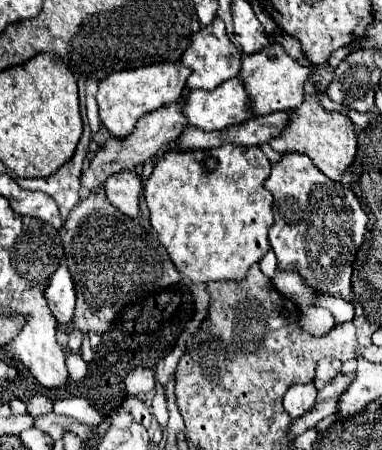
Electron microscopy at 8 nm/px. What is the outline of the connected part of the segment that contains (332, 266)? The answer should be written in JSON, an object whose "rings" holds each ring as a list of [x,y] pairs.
{"rings":[[[300,153],[284,155],[280,163],[272,165],[272,173],[266,179],[266,189],[274,195],[276,223],[270,229],[270,241],[272,241],[272,251],[276,253],[276,259],[278,259],[278,269],[280,271],[298,271],[304,279],[306,287],[312,289],[314,293],[340,297],[340,299],[356,305],[362,313],[362,305],[356,303],[356,299],[352,295],[352,263],[354,263],[354,257],[366,235],[366,227],[360,229],[360,227],[356,227],[356,223],[352,227],[352,215],[366,215],[358,197],[342,183],[328,179],[306,155],[300,155]]]}

